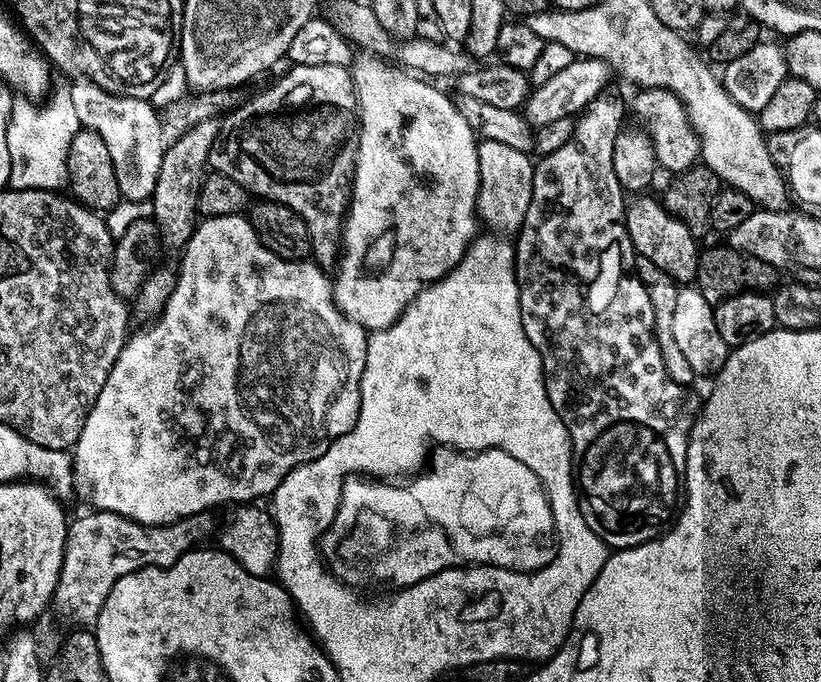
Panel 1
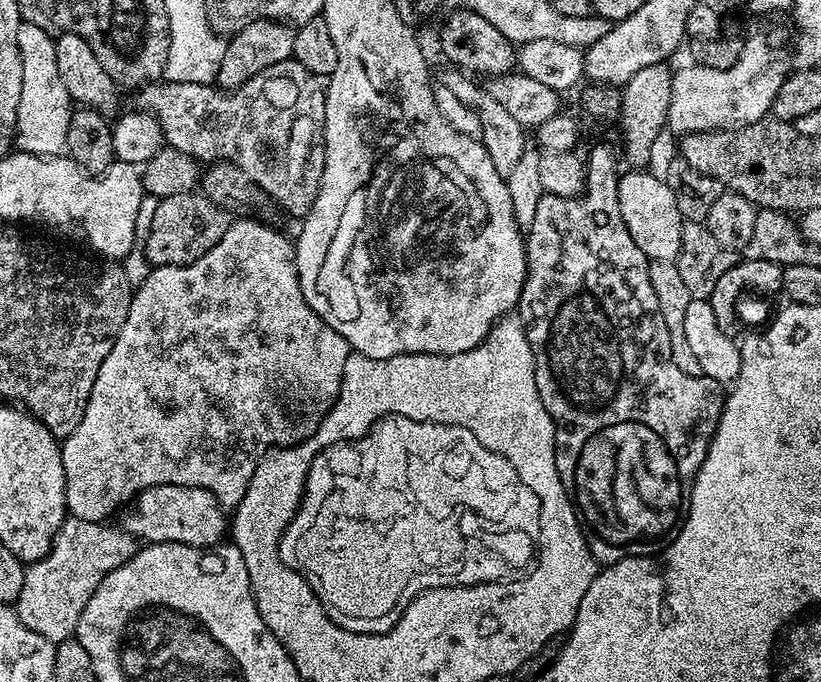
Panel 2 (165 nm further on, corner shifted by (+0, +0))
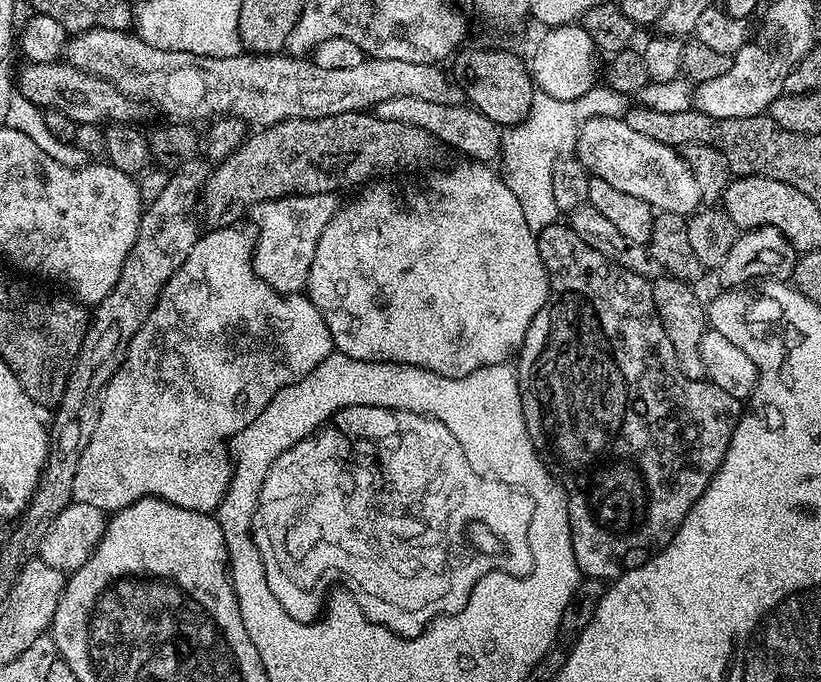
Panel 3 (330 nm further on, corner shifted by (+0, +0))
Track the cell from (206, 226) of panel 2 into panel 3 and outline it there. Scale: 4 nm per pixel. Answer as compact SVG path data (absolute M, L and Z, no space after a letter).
M347 112L346 114L334 114L330 118L294 118L293 120L283 120L277 124L270 124L261 127L259 130L247 137L240 147L235 148L228 157L219 161L215 165L216 168L212 172L212 177L205 179L202 184L202 220L209 229L213 228L231 228L240 219L247 217L251 213L254 206L258 206L267 200L281 200L284 196L323 196L325 194L339 193L339 188L348 188L351 184L355 186L363 185L371 178L376 178L379 172L388 172L391 168L432 168L428 170L436 170L441 167L440 164L444 160L444 152L446 153L446 145L442 143L434 134L430 134L426 130L422 130L418 126L410 126L403 124L400 120L383 120L382 117L375 114L363 112Z

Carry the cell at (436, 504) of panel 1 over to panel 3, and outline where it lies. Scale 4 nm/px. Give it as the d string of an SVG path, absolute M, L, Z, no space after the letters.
M350 406L338 410L330 417L321 428L316 429L311 436L308 436L302 442L298 442L294 446L290 446L290 450L286 450L274 462L274 466L270 466L270 470L266 474L266 482L262 482L262 490L258 494L258 502L254 510L254 516L250 525L252 533L252 541L258 550L258 554L262 558L262 566L266 570L266 586L270 588L270 594L274 596L278 602L278 606L282 606L282 610L286 610L286 614L290 618L294 618L299 624L310 624L321 619L322 611L320 607L324 604L324 595L328 592L331 584L341 584L346 591L352 595L351 603L368 620L374 621L375 624L381 624L383 628L389 628L395 636L402 636L406 640L412 640L415 636L420 636L424 629L432 623L433 620L441 616L452 616L458 610L462 610L466 606L466 602L470 598L470 594L474 590L474 586L483 576L491 572L505 572L508 576L525 577L532 571L532 546L530 543L530 533L532 530L532 515L534 514L534 506L532 505L532 497L527 492L520 491L519 488L512 488L508 484L503 484L501 480L487 480L485 476L480 476L475 470L468 465L466 458L462 454L462 446L458 446L458 438L454 438L454 434L450 434L450 430L446 430L446 426L442 426L442 422L433 420L431 416L419 416L416 412L397 412L395 408L379 408L378 406Z

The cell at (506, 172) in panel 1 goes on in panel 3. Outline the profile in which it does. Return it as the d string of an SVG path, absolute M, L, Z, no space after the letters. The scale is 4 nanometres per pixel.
M89 28L87 32L73 35L66 45L66 60L75 68L104 77L128 96L139 98L149 105L157 104L168 118L176 122L208 122L231 114L249 125L267 126L294 118L330 118L334 114L372 110L390 98L426 98L426 102L439 104L458 104L462 100L459 83L453 82L450 76L448 81L447 74L440 69L443 67L436 64L398 62L396 58L373 56L358 62L358 66L349 66L347 70L326 70L312 63L311 59L291 54L241 54L230 58L210 58L178 50L158 50L131 31L118 28Z

